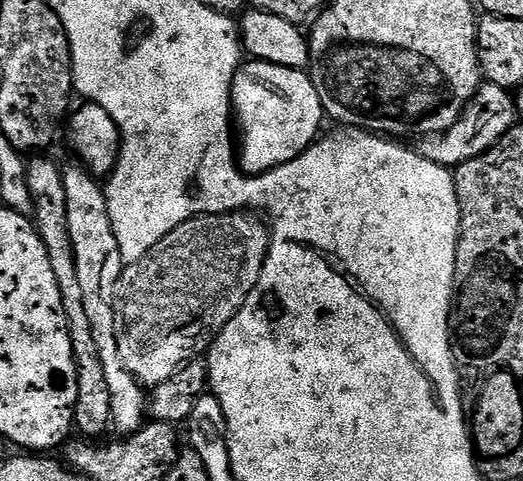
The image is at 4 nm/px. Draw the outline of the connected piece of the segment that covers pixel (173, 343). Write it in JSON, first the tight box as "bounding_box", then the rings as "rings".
{"bounding_box":[119,211,271,384],"rings":[[[245,211],[197,215],[167,233],[142,259],[122,270],[123,302],[119,314],[123,324],[123,358],[142,384],[165,383],[186,363],[204,356],[224,327],[238,318],[237,310],[249,303],[249,295],[269,258],[271,231],[261,219],[264,218],[260,214]]]}

